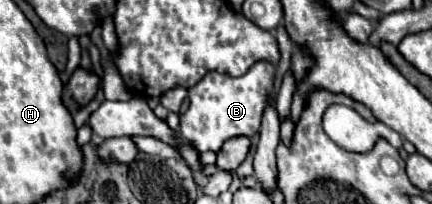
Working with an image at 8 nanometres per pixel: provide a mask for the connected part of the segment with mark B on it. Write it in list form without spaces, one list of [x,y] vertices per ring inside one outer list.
[[[258,61],[245,75],[241,75],[237,79],[231,75],[209,75],[207,73],[195,87],[189,89],[189,101],[191,101],[189,109],[183,115],[179,115],[181,135],[187,135],[187,139],[191,139],[195,143],[195,147],[199,147],[201,153],[203,151],[219,151],[227,139],[237,137],[237,135],[253,137],[261,127],[261,117],[269,103],[273,81],[275,81],[275,67],[267,61]]]

